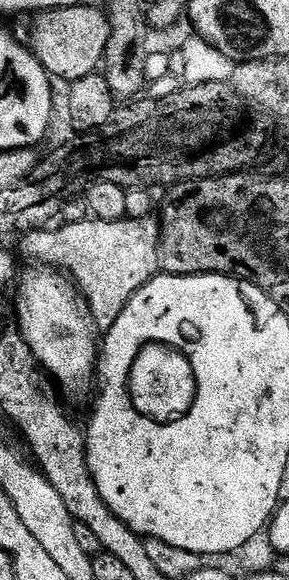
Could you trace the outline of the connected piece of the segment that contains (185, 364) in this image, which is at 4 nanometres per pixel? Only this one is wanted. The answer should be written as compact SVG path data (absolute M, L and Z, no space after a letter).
M139 340L128 372L122 373L123 401L129 402L129 408L139 409L141 413L173 413L173 423L187 417L193 389L201 386L202 378L192 356L171 340Z

